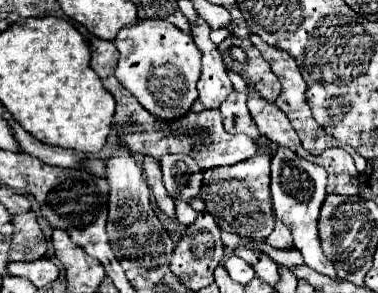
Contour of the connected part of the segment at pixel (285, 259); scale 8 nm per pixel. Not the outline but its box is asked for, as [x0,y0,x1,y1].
[253,244,304,268]

